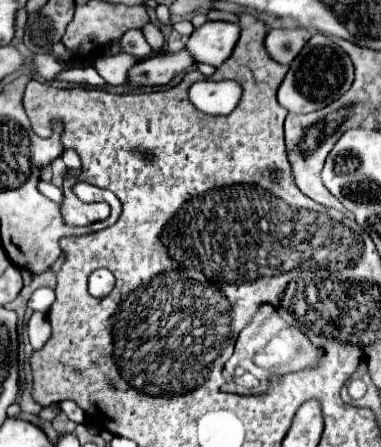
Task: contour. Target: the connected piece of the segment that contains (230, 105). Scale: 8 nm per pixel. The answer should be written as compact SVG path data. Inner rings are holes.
M198 81L188 93L192 105L206 115L230 115L242 97L238 81Z

